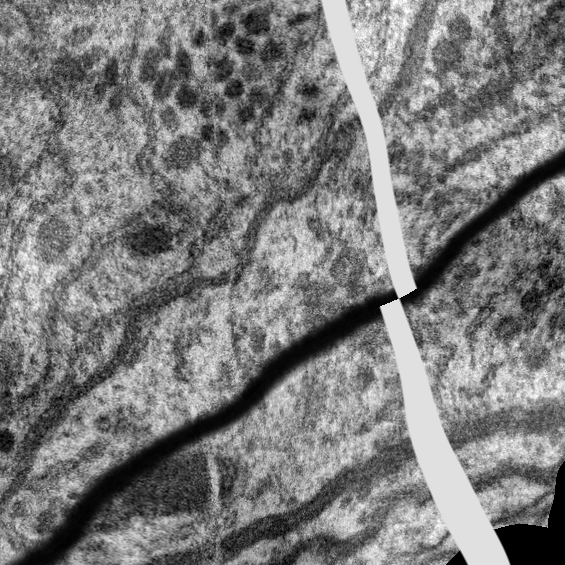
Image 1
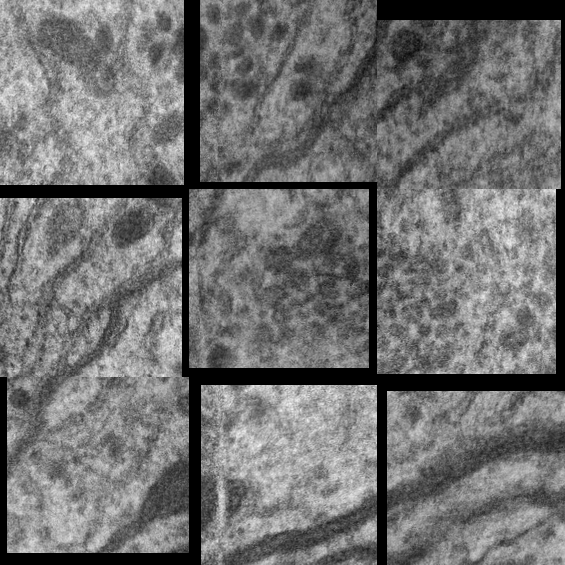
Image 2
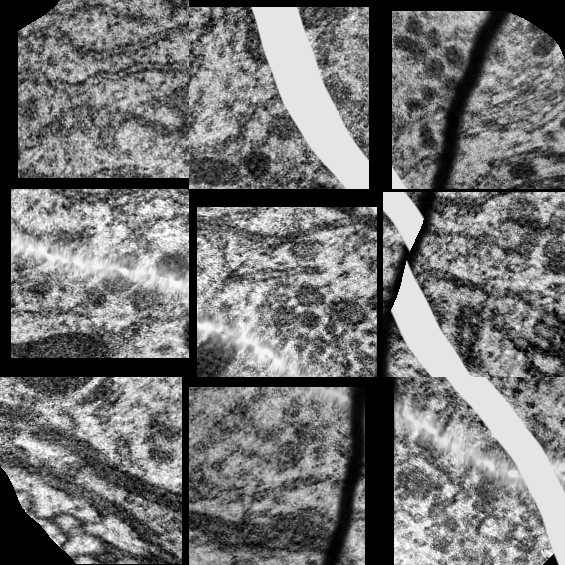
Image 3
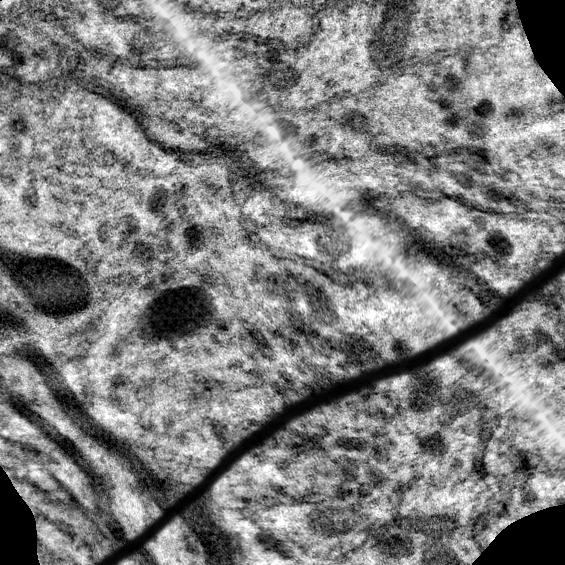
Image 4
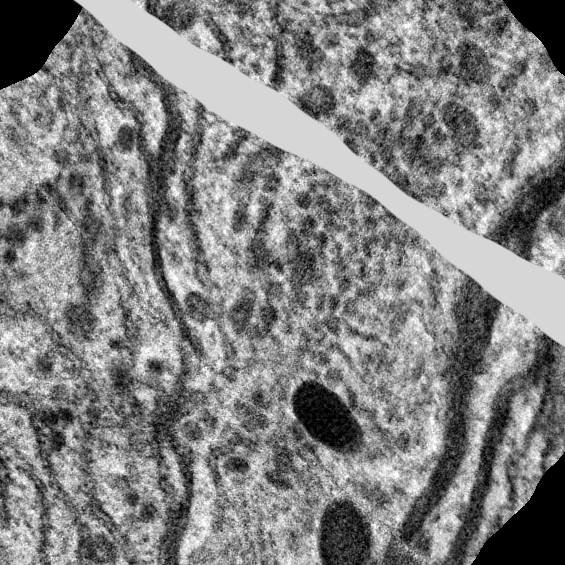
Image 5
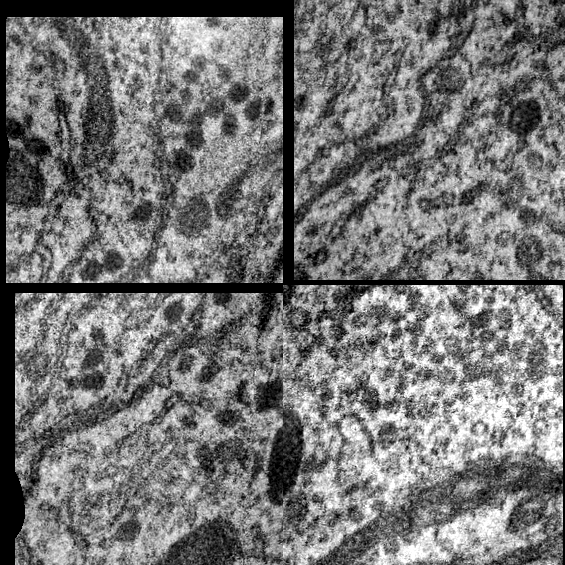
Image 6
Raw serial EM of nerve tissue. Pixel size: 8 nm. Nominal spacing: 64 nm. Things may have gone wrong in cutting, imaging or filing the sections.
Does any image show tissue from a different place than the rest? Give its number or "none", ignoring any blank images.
none

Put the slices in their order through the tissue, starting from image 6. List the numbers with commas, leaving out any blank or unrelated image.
6, 5, 4, 3, 2, 1

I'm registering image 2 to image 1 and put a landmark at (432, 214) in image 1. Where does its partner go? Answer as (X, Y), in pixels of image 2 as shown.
(384, 198)

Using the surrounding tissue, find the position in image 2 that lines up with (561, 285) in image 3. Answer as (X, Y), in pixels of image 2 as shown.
(475, 77)

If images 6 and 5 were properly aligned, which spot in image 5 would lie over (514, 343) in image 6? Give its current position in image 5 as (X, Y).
(424, 122)

